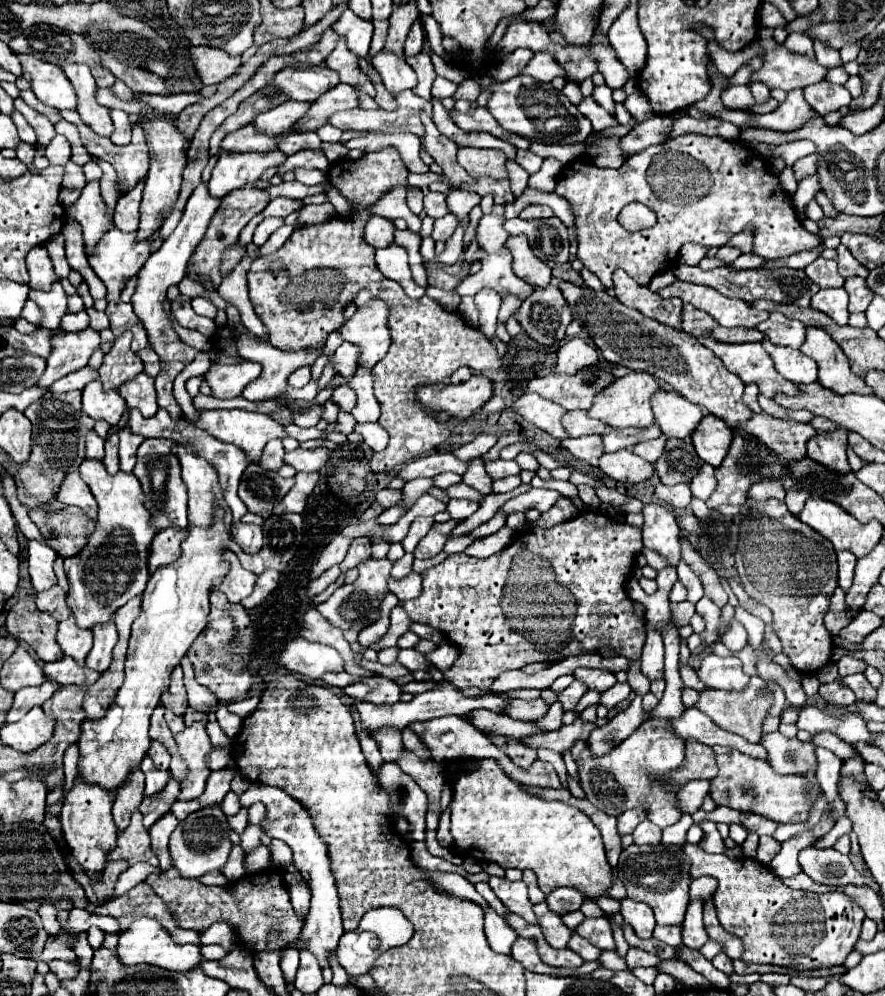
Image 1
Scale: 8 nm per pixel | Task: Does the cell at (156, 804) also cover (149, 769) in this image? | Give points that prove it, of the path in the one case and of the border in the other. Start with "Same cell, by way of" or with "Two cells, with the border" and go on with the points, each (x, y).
Two cells, with the border (146, 796), (155, 795), (156, 792), (162, 791), (165, 788), (165, 785), (167, 784), (169, 773)

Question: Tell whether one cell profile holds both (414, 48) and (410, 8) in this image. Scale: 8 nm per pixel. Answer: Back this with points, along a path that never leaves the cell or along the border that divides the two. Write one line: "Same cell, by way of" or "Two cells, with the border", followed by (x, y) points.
Two cells, with the border (406, 58), (404, 54), (405, 39), (409, 34), (409, 29), (411, 28), (411, 25), (413, 25), (413, 23), (418, 18), (420, 18)

